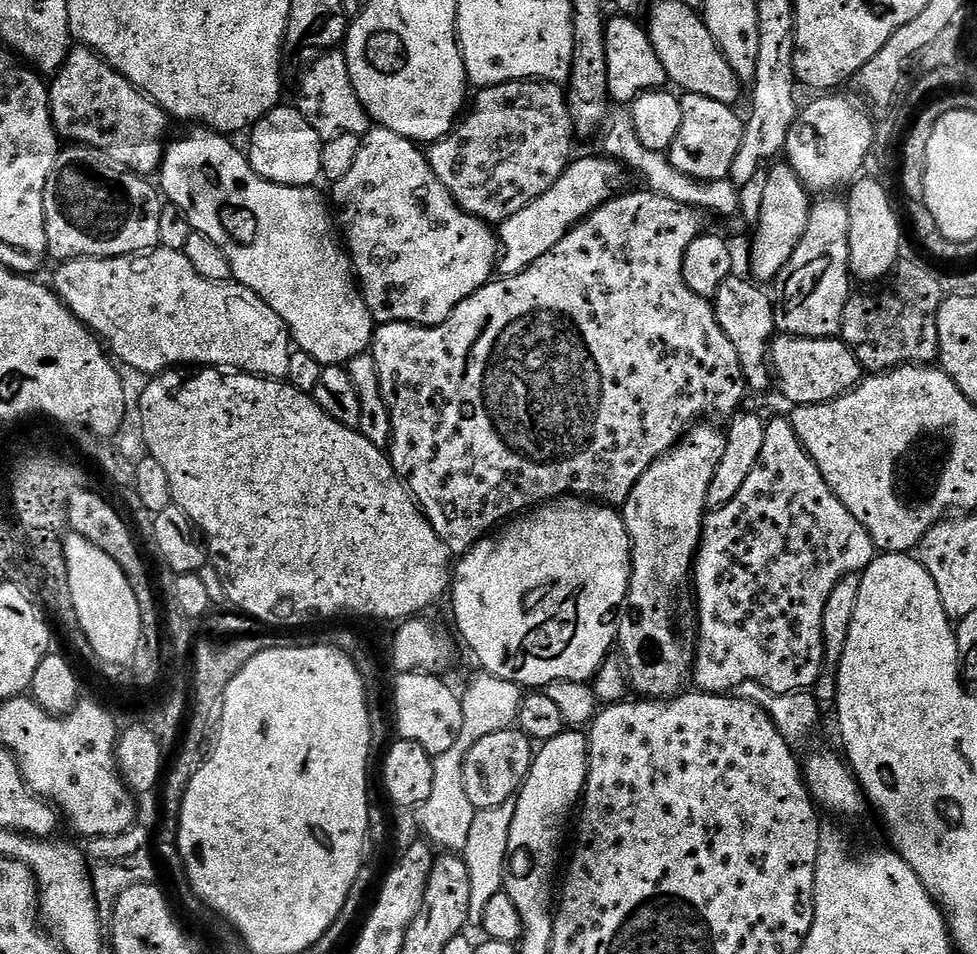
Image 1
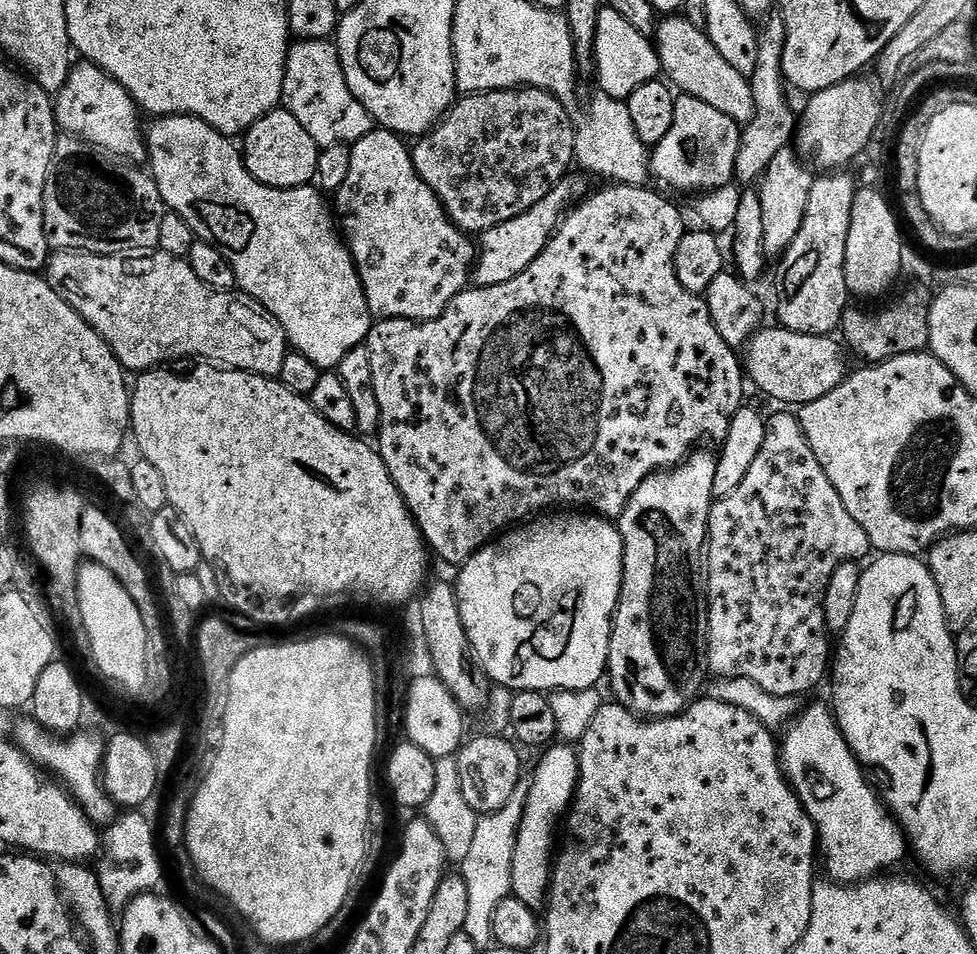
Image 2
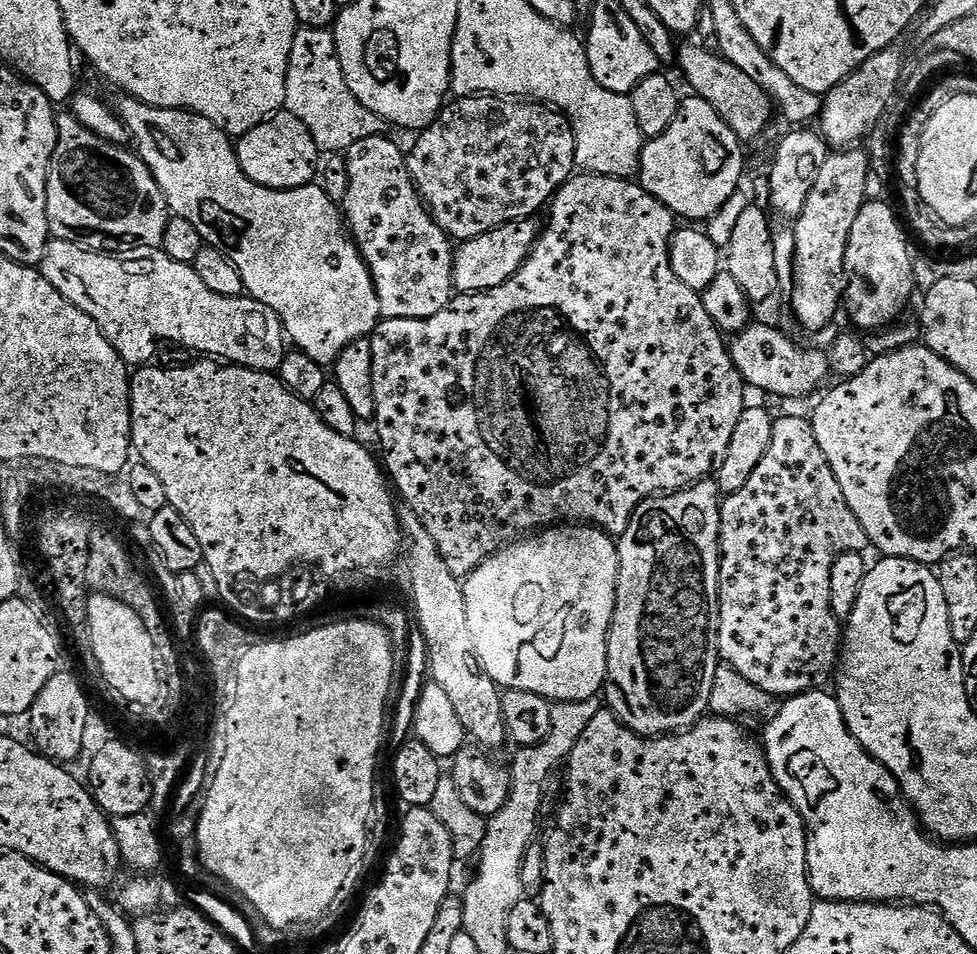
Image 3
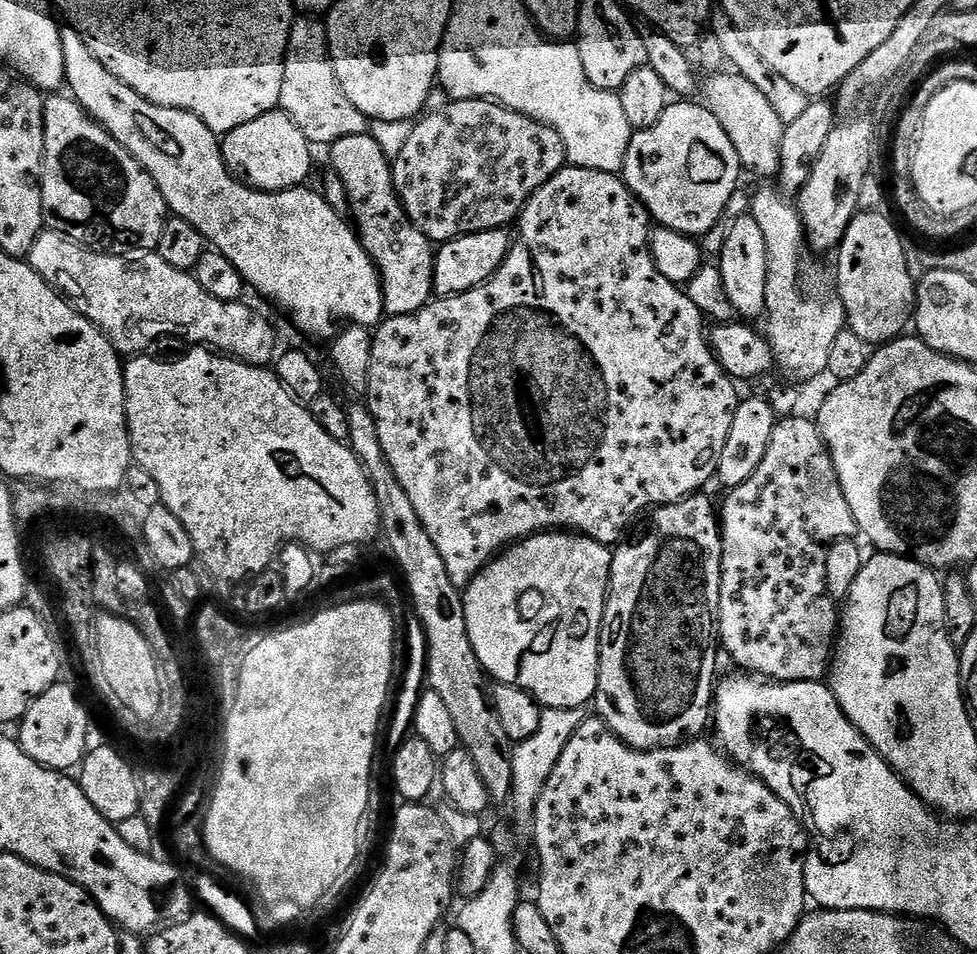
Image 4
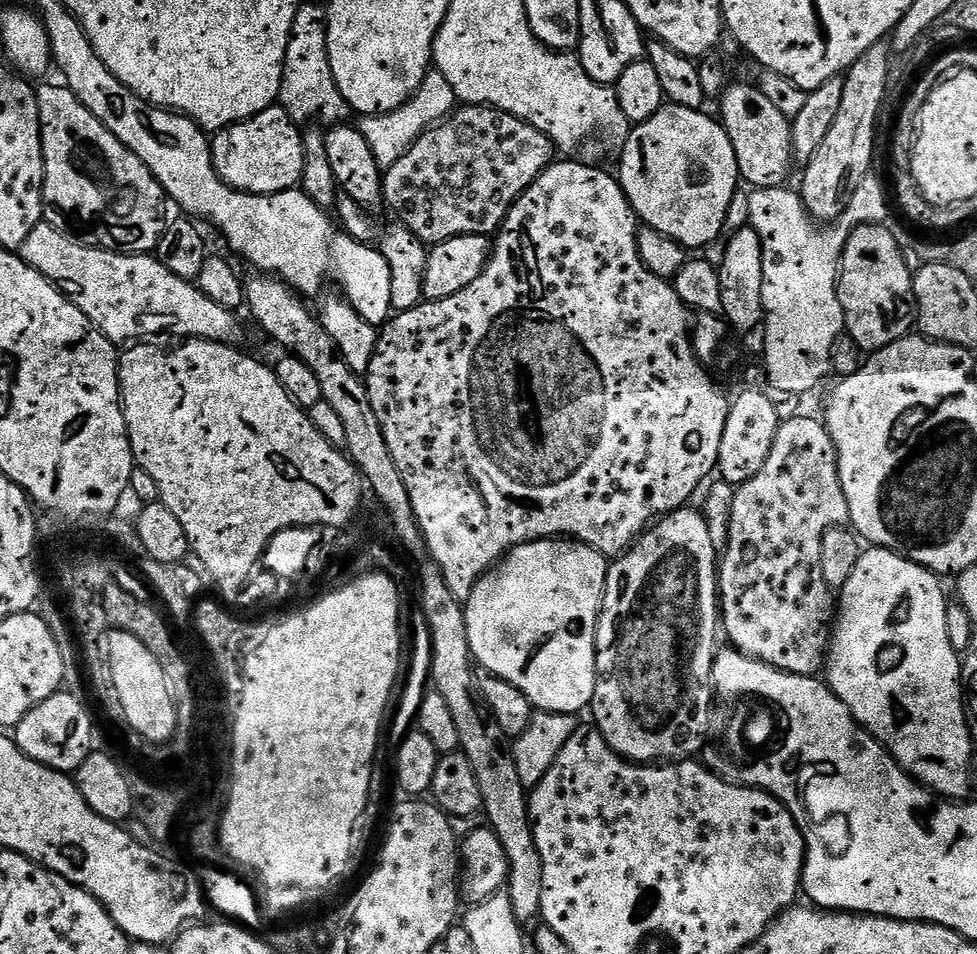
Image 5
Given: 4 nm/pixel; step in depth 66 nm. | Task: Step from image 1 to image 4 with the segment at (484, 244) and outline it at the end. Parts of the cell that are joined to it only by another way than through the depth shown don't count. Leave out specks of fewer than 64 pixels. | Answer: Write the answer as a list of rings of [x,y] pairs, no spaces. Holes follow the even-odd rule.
[[[371,134],[334,141],[330,152],[330,168],[338,173],[346,186],[350,216],[360,237],[360,245],[380,273],[385,313],[388,316],[409,316],[419,312],[427,307],[434,296],[432,275],[436,253],[428,236],[408,221],[394,186],[392,160]]]

